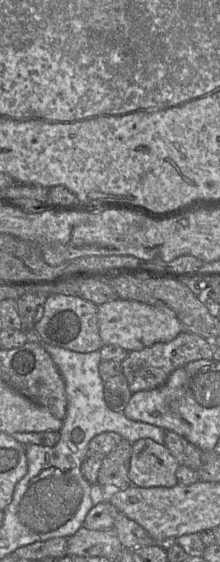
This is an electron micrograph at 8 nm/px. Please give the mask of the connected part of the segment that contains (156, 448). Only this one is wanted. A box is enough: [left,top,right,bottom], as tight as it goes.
[129,439,180,488]

